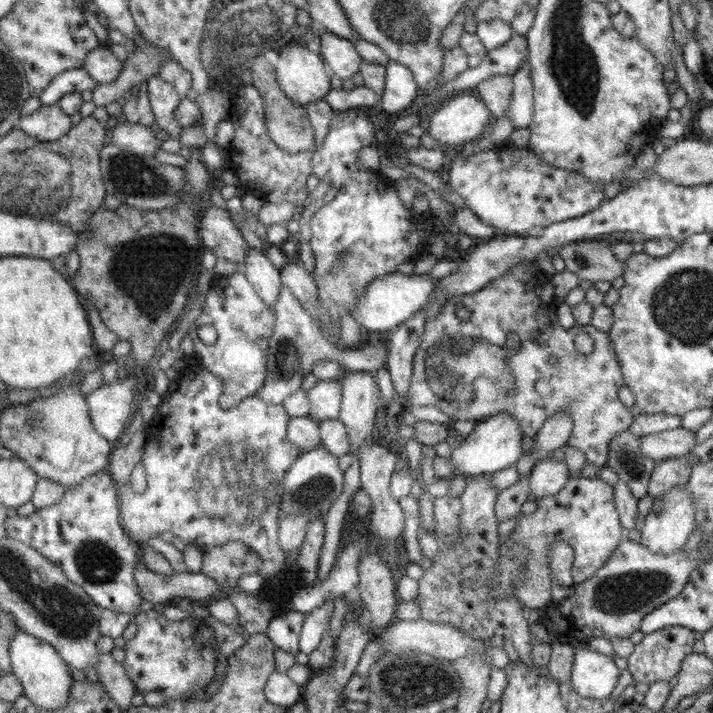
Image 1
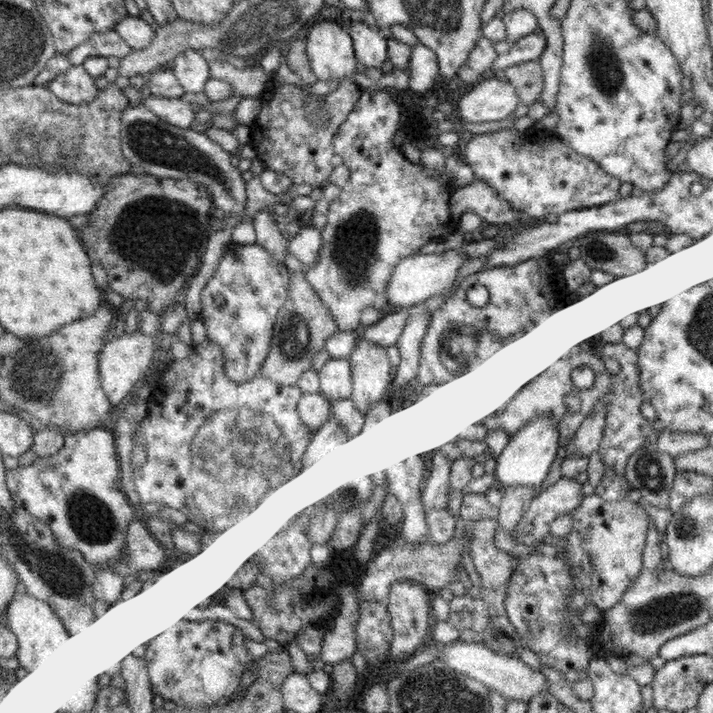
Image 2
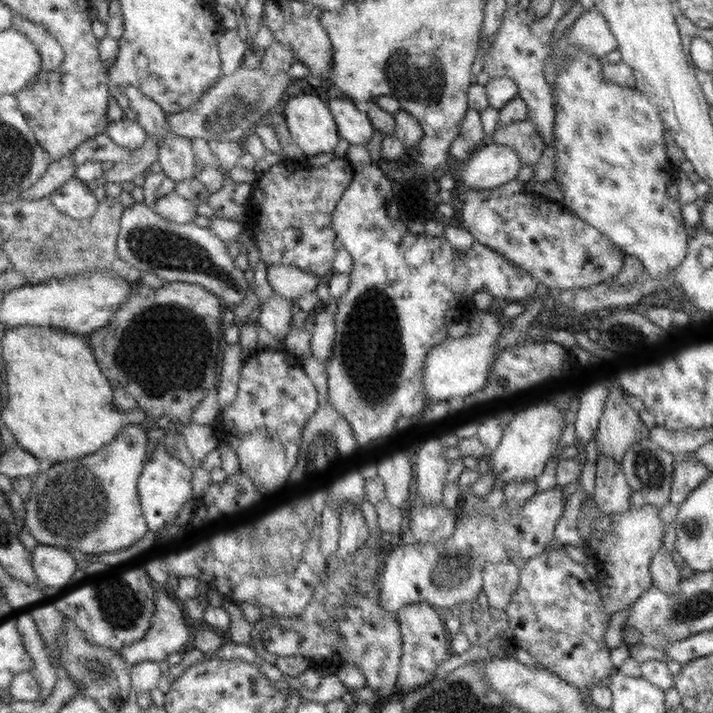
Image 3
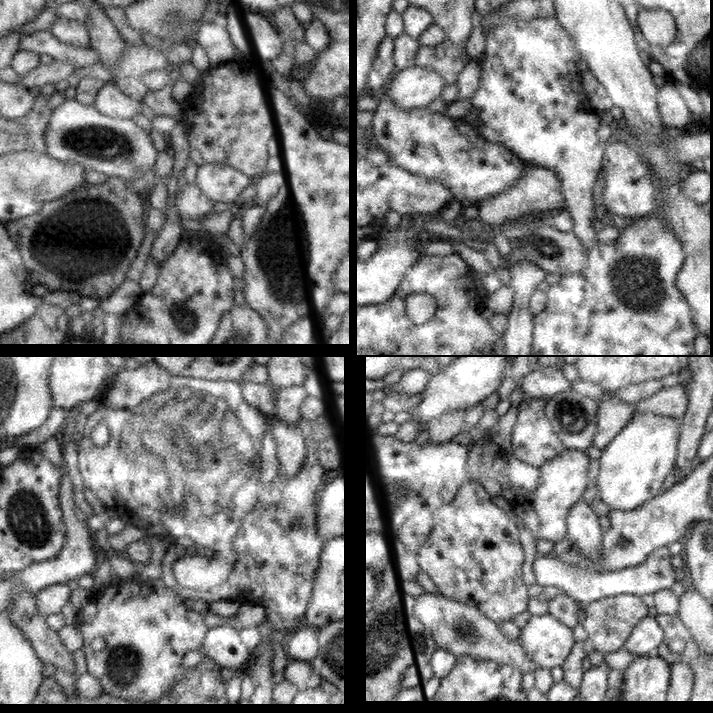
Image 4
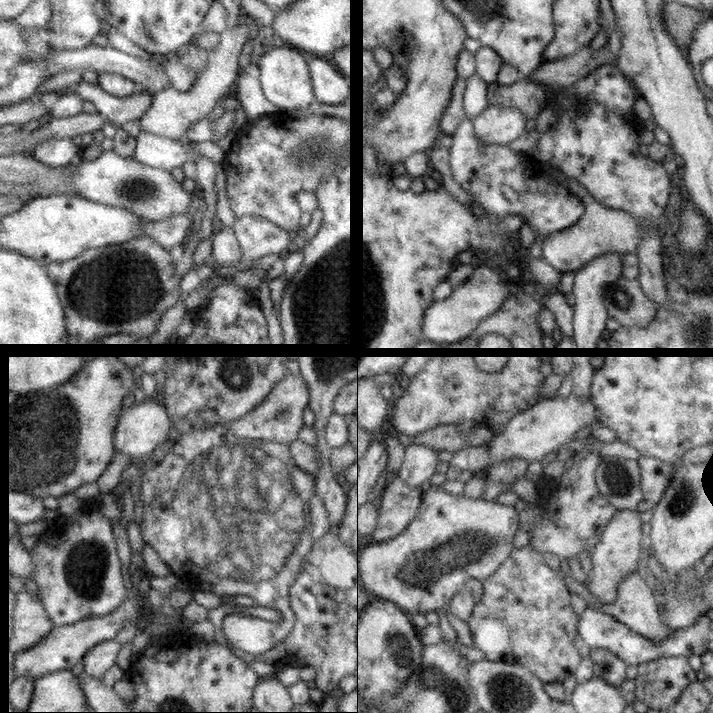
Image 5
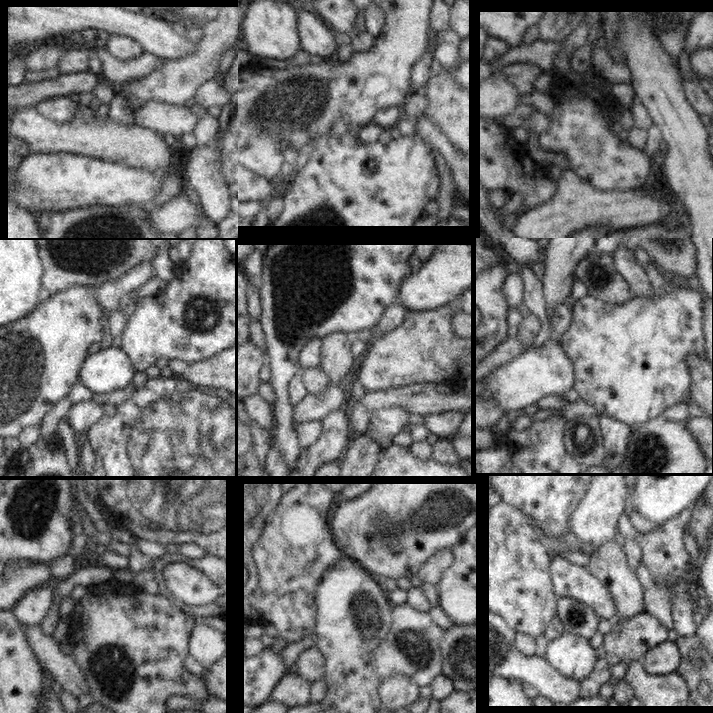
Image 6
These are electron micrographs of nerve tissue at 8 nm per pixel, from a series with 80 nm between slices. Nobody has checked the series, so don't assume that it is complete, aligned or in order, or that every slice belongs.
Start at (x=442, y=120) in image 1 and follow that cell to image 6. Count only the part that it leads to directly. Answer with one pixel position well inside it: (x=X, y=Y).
(x=493, y=98)

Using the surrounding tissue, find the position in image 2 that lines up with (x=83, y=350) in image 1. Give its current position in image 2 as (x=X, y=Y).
(x=90, y=307)

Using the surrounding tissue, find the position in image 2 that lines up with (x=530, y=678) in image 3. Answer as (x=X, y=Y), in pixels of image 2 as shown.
(x=515, y=667)

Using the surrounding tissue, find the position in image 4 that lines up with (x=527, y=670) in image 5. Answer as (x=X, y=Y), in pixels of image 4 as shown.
(x=482, y=608)

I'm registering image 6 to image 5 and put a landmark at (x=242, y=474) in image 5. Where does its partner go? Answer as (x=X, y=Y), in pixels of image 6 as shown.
(x=199, y=421)

